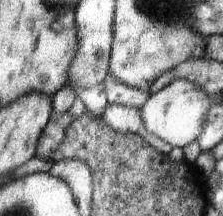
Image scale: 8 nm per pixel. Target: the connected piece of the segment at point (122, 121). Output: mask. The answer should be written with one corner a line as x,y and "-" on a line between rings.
107,105
103,113
103,123
121,133
137,133
150,147
159,149
160,153
170,156
174,149
161,139
150,135
143,125
140,109
122,105

